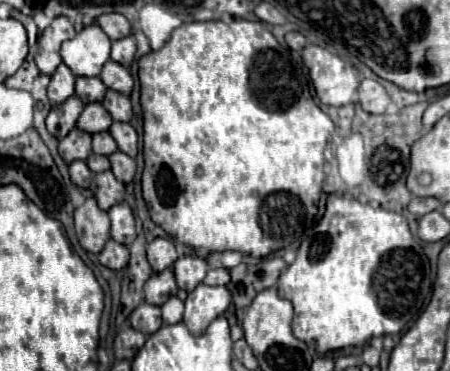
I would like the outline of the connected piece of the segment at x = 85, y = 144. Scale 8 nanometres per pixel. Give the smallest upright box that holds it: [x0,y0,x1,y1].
[59,128,91,164]

